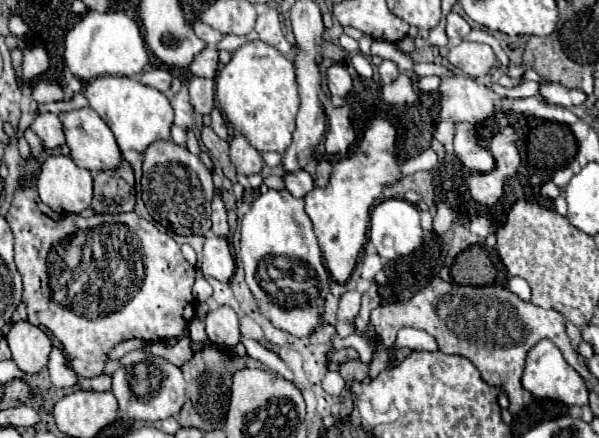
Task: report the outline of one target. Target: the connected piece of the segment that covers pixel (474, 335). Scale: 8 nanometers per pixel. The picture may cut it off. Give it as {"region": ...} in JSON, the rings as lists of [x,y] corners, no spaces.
{"region":[[[435,278],[433,284],[417,292],[409,302],[375,308],[371,312],[371,324],[381,336],[385,348],[395,342],[397,332],[405,326],[429,332],[437,340],[439,350],[443,354],[457,354],[469,358],[479,368],[487,384],[503,386],[505,394],[511,400],[511,414],[521,412],[533,400],[533,394],[521,388],[521,372],[525,368],[525,356],[529,348],[533,348],[543,338],[557,344],[565,360],[583,374],[579,358],[571,348],[565,330],[565,316],[561,316],[561,312],[557,310],[545,310],[533,306],[531,302],[523,302],[517,294],[503,286],[473,288]]]}

